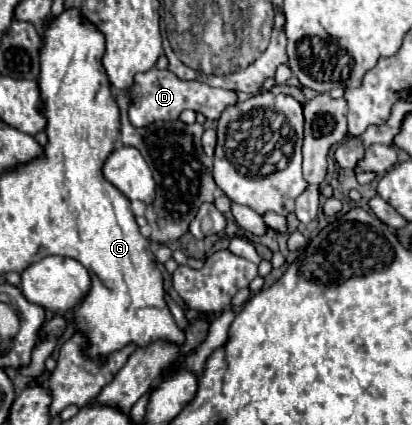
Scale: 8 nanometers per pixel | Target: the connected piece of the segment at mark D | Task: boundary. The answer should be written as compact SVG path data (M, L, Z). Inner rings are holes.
M150 69L146 73L138 73L134 77L134 85L130 89L130 123L134 127L144 127L146 123L158 121L158 119L176 119L184 109L192 109L196 113L204 113L208 119L218 119L222 111L236 103L236 93L228 89L216 89L200 81L182 81L168 69Z

